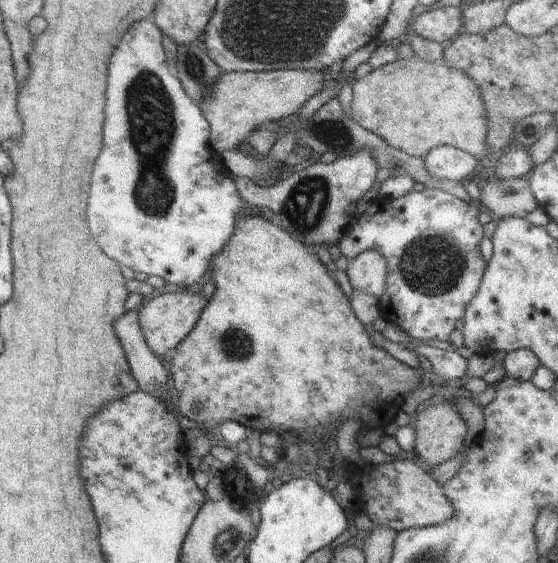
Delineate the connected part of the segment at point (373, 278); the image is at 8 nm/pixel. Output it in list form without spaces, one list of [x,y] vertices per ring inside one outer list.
[[[365,251],[348,261],[347,276],[351,287],[378,299],[386,291],[387,263],[381,253]]]

